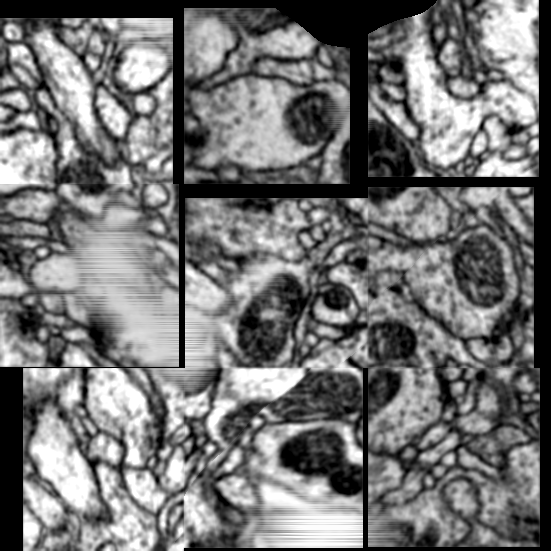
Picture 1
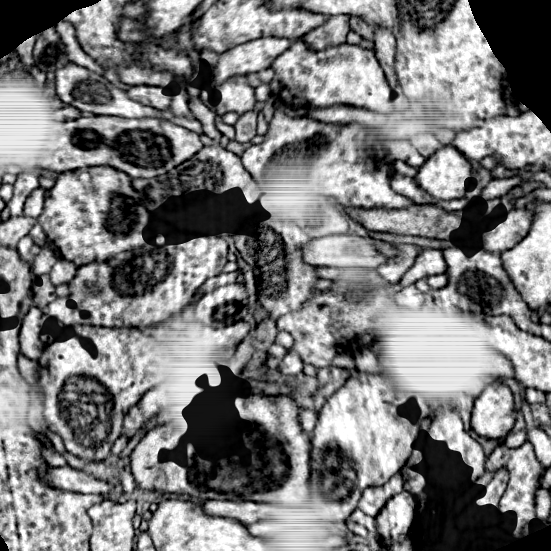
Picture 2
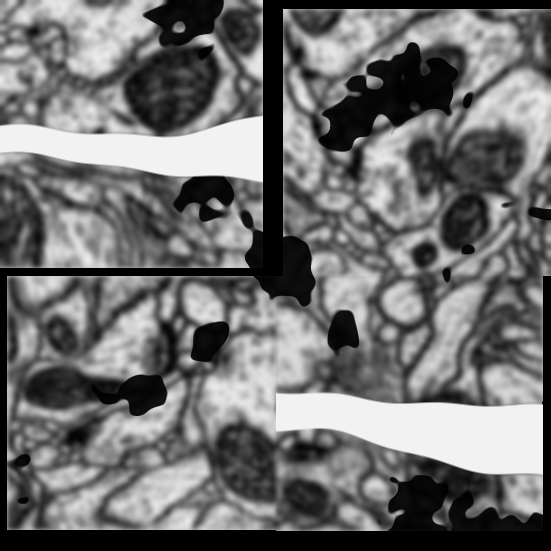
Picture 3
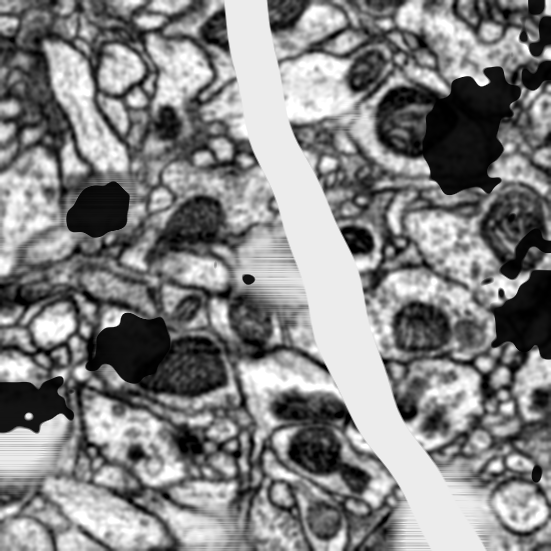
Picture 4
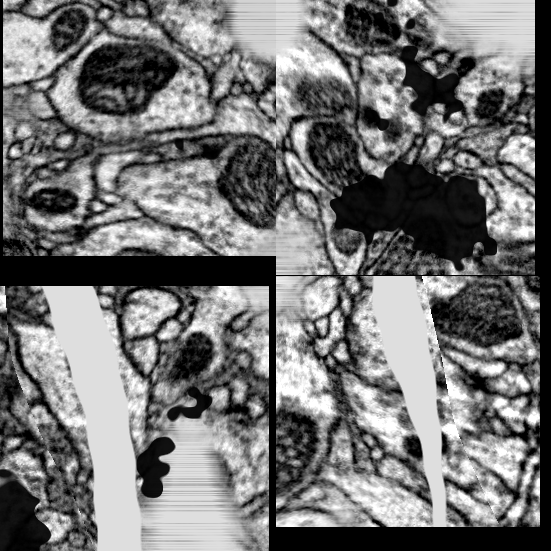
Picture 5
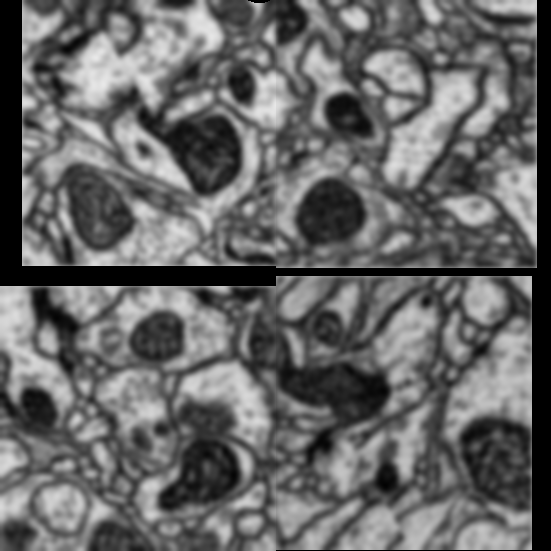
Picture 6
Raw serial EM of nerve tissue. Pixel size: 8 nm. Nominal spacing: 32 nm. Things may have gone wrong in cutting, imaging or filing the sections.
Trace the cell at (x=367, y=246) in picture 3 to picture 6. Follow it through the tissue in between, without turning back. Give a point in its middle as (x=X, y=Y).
(x=121, y=486)

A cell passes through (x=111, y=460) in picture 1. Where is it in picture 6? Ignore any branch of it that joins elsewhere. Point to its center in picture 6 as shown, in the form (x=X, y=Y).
(x=410, y=499)

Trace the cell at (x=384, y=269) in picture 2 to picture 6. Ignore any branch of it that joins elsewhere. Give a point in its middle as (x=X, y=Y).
(x=400, y=239)

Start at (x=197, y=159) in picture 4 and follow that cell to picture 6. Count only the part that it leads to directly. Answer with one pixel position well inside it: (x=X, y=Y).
(x=316, y=145)

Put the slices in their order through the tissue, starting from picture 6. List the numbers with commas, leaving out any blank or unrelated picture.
6, 5, 4, 3, 2, 1

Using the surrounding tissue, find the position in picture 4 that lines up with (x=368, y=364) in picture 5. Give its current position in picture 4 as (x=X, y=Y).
(x=110, y=378)

